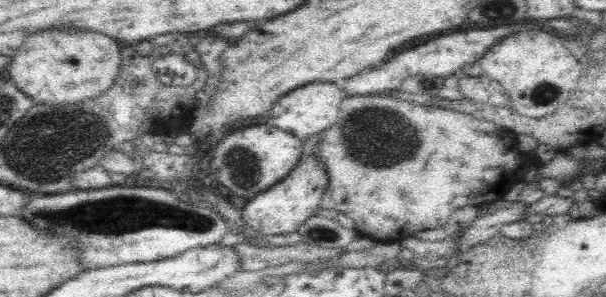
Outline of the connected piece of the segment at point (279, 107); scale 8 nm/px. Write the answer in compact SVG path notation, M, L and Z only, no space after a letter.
M323 82L305 84L305 88L297 88L295 92L289 92L289 96L281 96L281 100L277 100L277 104L271 110L273 126L279 126L282 131L291 128L295 132L293 136L309 145L319 133L337 122L344 97L343 90L337 88L335 84Z

